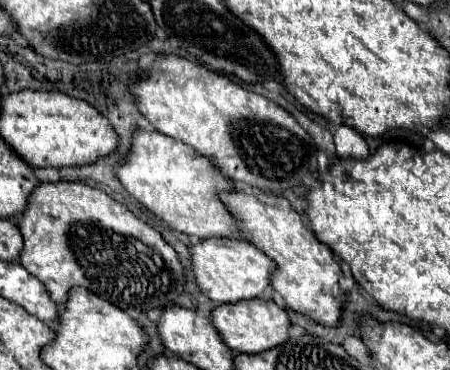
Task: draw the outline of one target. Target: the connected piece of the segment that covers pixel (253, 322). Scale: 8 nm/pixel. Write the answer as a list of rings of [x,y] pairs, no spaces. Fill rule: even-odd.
[[[259,297],[217,305],[211,311],[211,323],[221,335],[223,343],[233,353],[261,353],[261,351],[267,351],[269,347],[281,345],[281,341],[289,339],[289,325],[291,325],[283,307]]]

